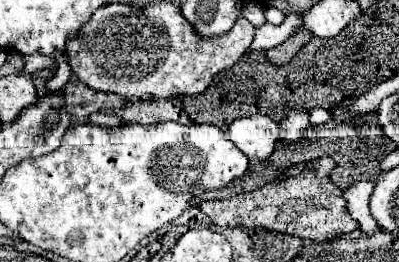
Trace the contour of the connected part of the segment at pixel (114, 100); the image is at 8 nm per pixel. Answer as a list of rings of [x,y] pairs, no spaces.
[[[77,80],[63,86],[63,100],[65,110],[77,118],[87,118],[93,112],[117,112],[125,108],[125,100],[121,96],[95,92]]]

